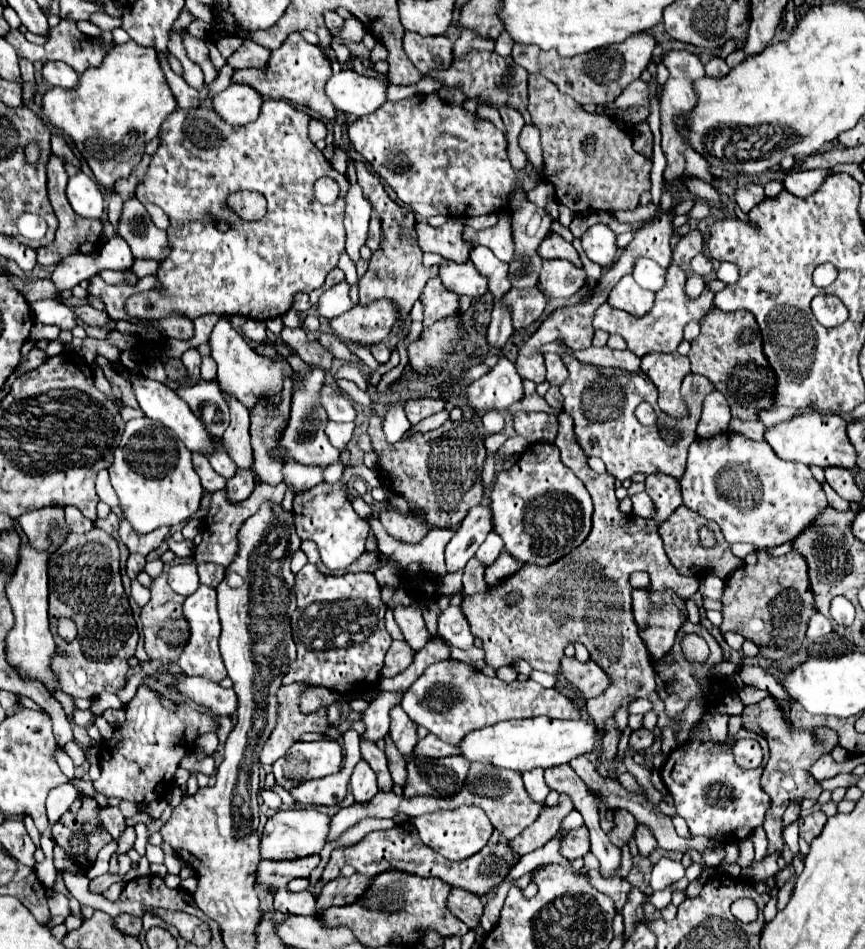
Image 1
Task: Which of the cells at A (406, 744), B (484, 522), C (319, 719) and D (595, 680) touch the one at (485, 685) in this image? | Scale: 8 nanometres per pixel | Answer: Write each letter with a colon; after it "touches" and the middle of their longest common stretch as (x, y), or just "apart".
A: touches (408, 715)
B: apart
C: apart
D: touches (563, 693)

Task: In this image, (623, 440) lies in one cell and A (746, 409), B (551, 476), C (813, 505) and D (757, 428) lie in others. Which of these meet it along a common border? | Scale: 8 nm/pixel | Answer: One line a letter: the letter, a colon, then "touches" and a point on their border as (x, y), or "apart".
A: touches (705, 377)
B: apart
C: touches (686, 457)
D: apart

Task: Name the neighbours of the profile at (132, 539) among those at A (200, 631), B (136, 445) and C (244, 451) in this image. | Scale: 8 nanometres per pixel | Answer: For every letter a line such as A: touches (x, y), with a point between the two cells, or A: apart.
A: apart
B: touches (143, 533)
C: apart

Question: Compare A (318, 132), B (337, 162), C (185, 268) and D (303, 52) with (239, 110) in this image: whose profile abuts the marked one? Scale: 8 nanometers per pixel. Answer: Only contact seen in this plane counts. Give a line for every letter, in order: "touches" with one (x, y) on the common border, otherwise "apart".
A: apart
B: apart
C: touches (238, 125)
D: touches (251, 87)

